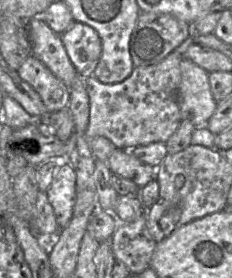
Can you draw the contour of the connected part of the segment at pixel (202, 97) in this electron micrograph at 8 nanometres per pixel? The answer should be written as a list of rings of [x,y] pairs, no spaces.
[[[189,59],[180,64],[181,82],[178,103],[182,120],[189,120],[196,128],[205,127],[216,110],[208,80],[209,73]]]

